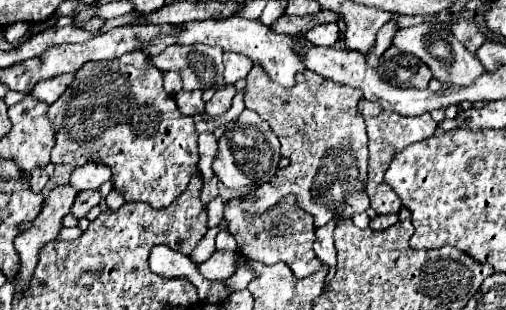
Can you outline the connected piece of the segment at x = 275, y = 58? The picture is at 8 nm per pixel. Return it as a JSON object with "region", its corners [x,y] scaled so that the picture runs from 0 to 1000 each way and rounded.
{"region":[[[455,52],[455,58],[443,58],[443,65],[399,65],[399,71],[372,71],[372,77],[356,77],[352,84],[352,110],[348,116],[324,116],[324,123],[312,123],[308,135],[296,135],[292,148],[277,155],[285,174],[312,174],[320,168],[332,142],[352,142],[352,148],[364,148],[364,142],[411,142],[411,148],[435,148],[443,168],[470,168],[470,174],[482,174],[490,181],[498,200],[506,206],[518,206],[518,219],[526,226],[526,239],[573,284],[581,271],[581,245],[601,226],[601,206],[593,194],[593,181],[577,161],[581,148],[581,129],[585,116],[565,116],[565,110],[545,110],[538,103],[530,84],[514,77],[514,65],[490,65],[490,58],[474,58],[474,52]]]}

